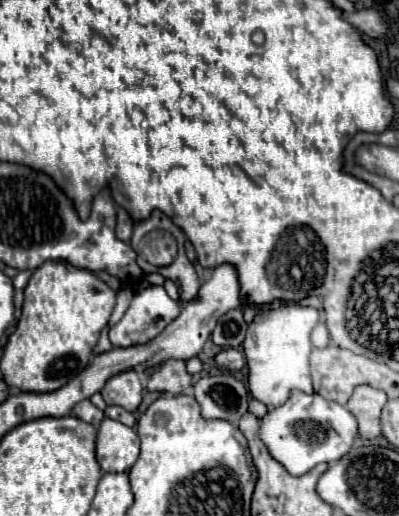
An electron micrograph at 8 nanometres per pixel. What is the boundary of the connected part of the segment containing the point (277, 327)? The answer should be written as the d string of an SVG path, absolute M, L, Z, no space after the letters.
M282 305L274 311L264 311L254 317L248 325L244 339L244 353L248 365L248 389L254 399L266 407L282 405L292 389L312 393L308 357L312 351L310 331L318 323L318 311L300 305Z

